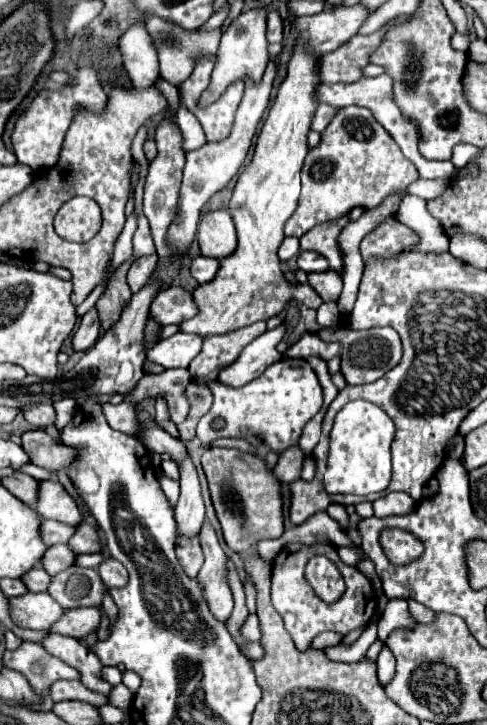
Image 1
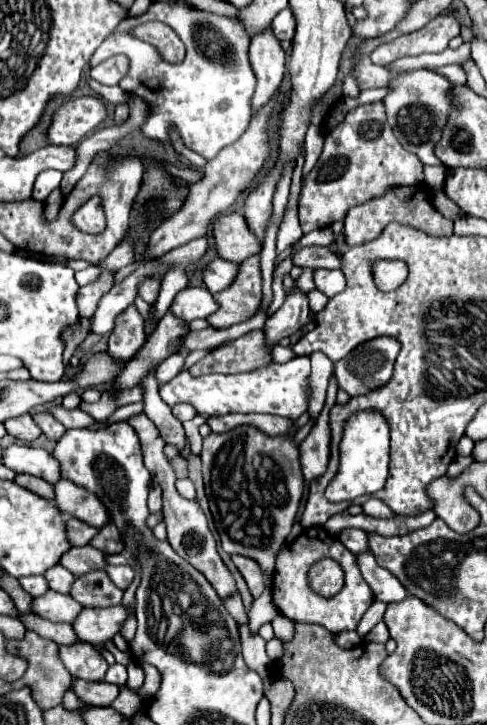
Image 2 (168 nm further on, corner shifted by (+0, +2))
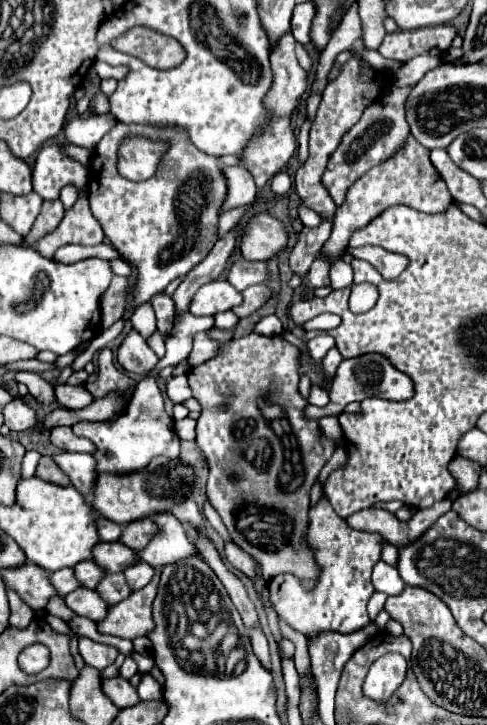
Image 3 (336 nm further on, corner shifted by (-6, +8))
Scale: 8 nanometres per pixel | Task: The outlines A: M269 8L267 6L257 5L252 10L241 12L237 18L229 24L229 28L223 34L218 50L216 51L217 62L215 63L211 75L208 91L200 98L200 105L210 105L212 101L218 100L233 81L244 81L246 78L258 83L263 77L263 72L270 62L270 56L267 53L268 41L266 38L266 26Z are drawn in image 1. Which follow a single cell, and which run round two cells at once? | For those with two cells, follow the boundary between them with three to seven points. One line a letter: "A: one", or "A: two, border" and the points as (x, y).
A: one

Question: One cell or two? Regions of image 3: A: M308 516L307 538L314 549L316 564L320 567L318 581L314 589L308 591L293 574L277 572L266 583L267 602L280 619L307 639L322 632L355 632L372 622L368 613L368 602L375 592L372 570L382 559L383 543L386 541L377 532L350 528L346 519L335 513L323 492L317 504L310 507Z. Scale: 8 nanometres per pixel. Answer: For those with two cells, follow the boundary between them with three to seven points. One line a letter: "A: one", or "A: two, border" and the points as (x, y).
A: one

